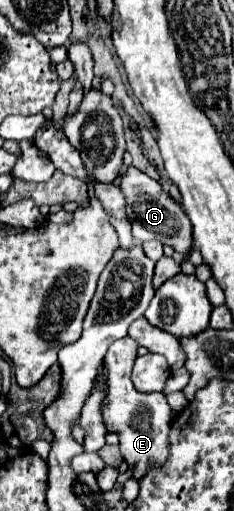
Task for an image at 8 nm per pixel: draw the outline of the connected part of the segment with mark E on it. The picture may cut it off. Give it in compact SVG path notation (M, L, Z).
M124 336L122 340L116 340L110 348L108 354L104 358L104 368L108 370L108 394L104 398L104 406L102 406L102 414L104 414L104 424L110 432L116 432L120 438L120 452L124 462L128 464L128 468L132 468L132 478L134 480L142 480L144 474L148 474L150 468L158 468L164 466L164 460L168 460L168 434L170 434L170 406L166 402L164 394L142 394L134 388L130 374L132 374L132 366L136 360L136 350L138 344L136 340L132 340L130 336Z

